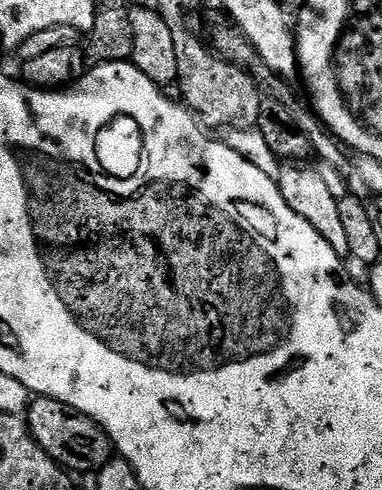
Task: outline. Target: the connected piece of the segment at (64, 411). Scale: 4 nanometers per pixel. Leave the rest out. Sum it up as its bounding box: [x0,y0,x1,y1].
[27,396,114,474]

